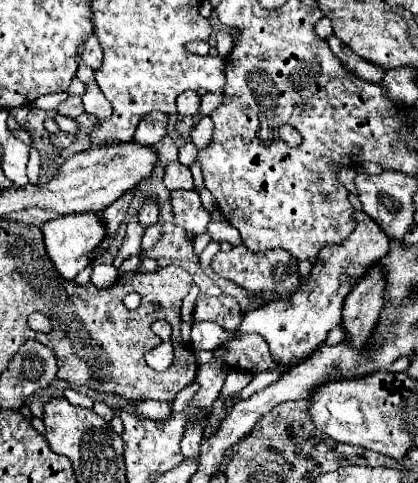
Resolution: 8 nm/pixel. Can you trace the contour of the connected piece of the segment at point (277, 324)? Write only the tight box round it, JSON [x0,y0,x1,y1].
[239,211,389,367]

